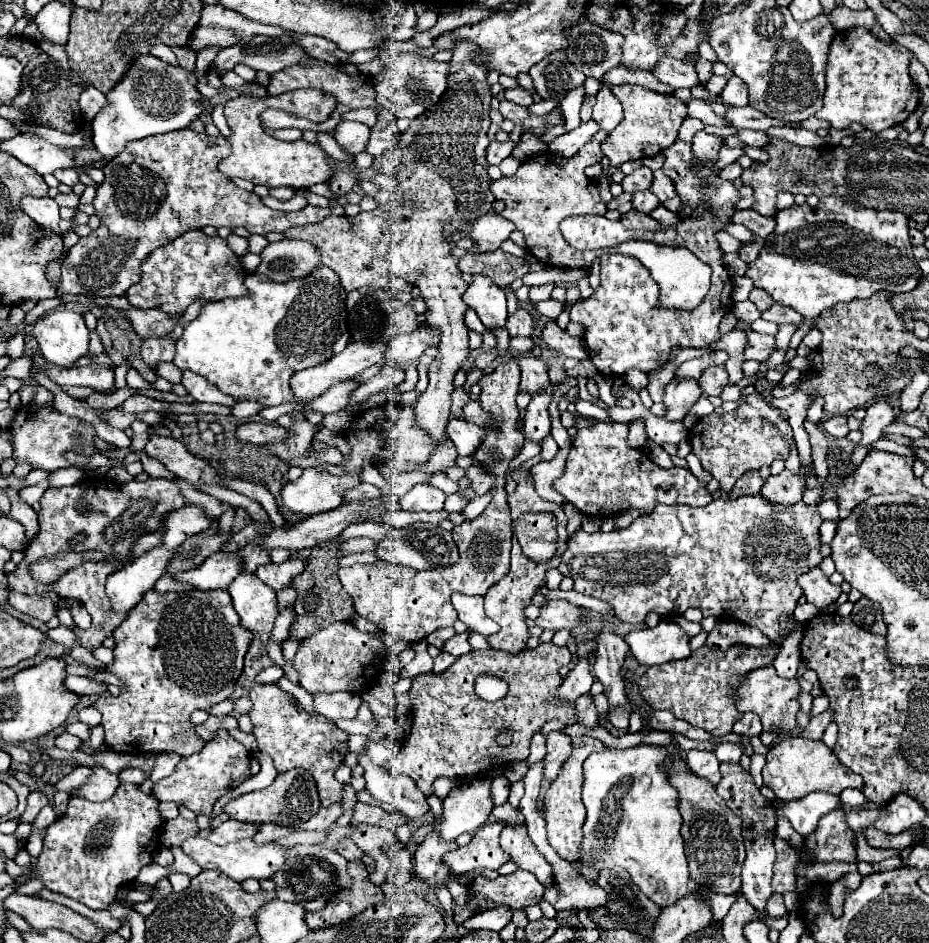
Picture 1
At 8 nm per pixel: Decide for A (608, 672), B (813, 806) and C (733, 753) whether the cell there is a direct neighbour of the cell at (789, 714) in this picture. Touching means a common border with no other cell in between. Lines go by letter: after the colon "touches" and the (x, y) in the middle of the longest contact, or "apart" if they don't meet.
A: apart
B: apart
C: apart

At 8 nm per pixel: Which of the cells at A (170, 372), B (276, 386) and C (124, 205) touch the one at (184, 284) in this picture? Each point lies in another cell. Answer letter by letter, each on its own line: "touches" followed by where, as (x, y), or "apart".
A: apart
B: touches (235, 297)
C: touches (154, 250)

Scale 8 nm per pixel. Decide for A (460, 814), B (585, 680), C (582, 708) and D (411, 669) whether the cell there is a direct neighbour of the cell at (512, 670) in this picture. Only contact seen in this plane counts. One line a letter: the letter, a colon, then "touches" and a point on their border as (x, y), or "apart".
A: touches (476, 778)
B: touches (560, 699)
C: touches (575, 712)
D: touches (422, 674)

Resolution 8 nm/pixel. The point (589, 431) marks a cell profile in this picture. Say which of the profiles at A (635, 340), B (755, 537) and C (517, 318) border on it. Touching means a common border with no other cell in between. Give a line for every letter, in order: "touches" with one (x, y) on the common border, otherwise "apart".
A: apart
B: touches (677, 504)
C: apart

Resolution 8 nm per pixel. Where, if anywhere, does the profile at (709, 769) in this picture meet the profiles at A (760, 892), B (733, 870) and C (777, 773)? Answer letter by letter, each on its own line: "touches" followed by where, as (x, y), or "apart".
A: touches (720, 773)
B: touches (696, 772)
C: apart

